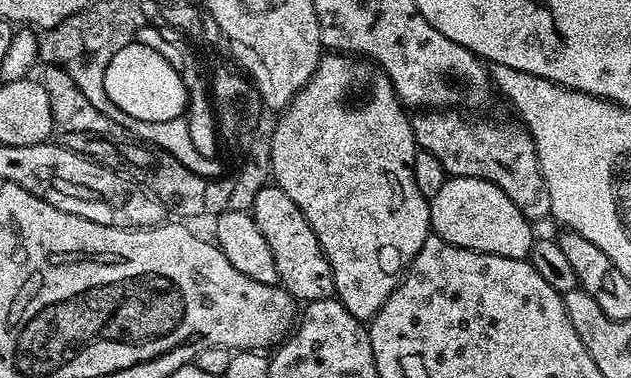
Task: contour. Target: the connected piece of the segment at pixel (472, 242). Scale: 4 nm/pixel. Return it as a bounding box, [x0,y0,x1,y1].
[428,177,533,259]

